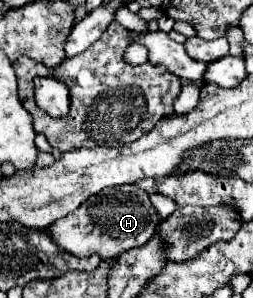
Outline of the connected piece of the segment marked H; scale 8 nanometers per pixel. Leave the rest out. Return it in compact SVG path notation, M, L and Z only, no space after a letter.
M125 184L125 186L107 188L91 196L73 214L59 218L51 226L47 226L45 232L49 232L51 240L57 242L59 248L63 248L73 256L89 258L91 254L97 254L101 260L107 260L135 246L143 246L153 236L155 224L159 220L161 218L157 216L157 212L149 202L149 194L133 184Z

